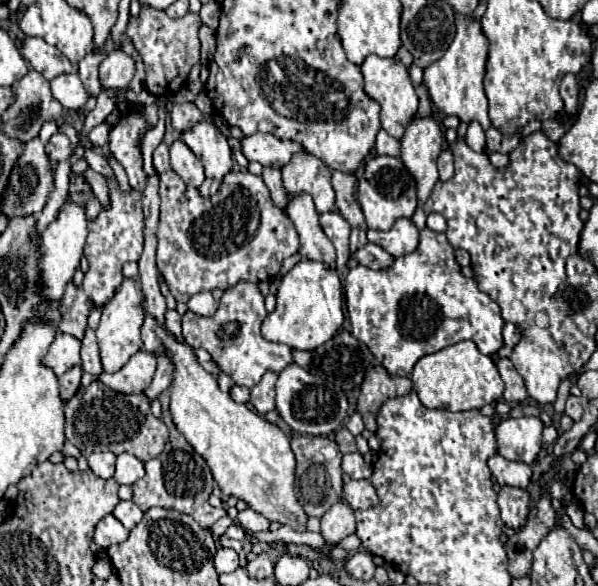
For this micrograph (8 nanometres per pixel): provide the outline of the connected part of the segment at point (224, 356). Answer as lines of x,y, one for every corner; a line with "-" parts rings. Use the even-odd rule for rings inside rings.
237,282
217,300
217,312
213,316
197,316
189,310
183,314
183,338
193,348
209,350
219,368
229,374
237,386
253,388
267,370
281,372
287,364
293,362
289,346
269,342
261,336
259,328
265,316
267,310
259,286
253,282

